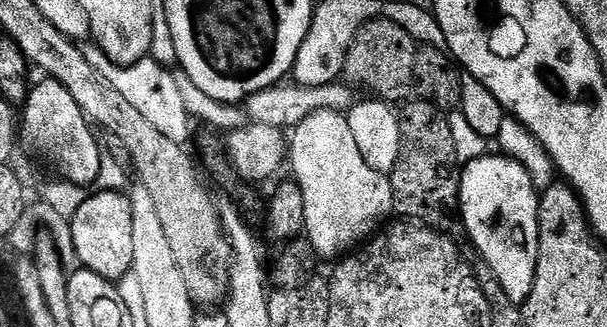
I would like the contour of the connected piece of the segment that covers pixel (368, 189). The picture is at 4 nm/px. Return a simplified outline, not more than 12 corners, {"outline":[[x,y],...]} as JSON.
{"outline":[[343,112],[288,139],[319,260],[391,218],[390,176],[360,157]]}

